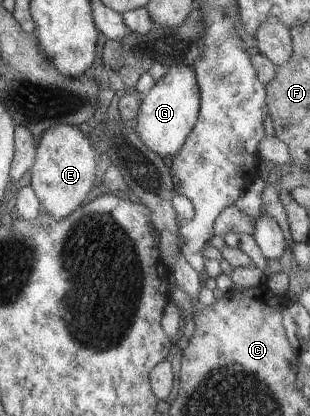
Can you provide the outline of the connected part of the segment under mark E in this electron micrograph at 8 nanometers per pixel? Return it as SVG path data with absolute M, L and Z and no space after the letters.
M55 125L40 135L37 139L36 156L30 167L29 183L43 212L58 220L69 215L82 203L87 191L95 184L96 155L90 137L84 137L77 126Z

